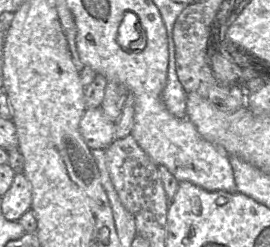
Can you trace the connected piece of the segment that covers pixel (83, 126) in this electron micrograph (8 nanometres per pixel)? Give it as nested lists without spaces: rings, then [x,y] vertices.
[[[101,107],[87,109],[79,128],[90,149],[106,150],[115,141],[116,121],[111,121]]]

